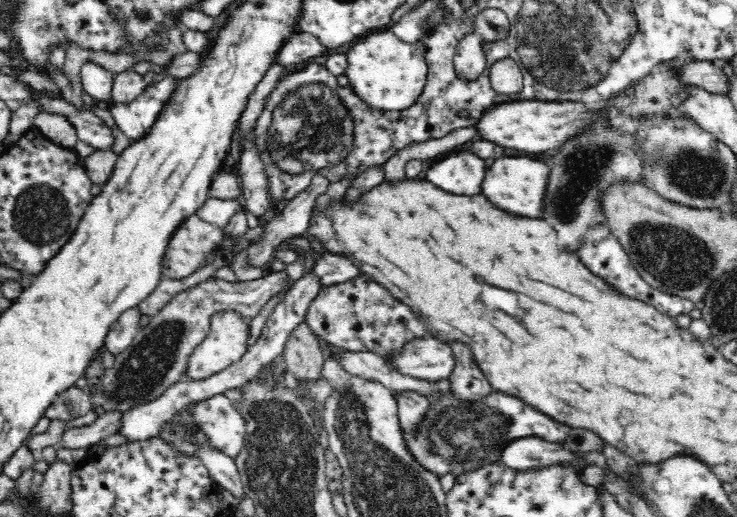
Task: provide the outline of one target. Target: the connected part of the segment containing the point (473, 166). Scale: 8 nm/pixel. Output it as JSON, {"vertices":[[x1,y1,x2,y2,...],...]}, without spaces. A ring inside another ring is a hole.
{"vertices":[[464,152,448,156,446,160,434,164,426,178,434,186,438,186,444,192,456,194,456,196,476,196,482,194,482,182,486,178,486,160]]}

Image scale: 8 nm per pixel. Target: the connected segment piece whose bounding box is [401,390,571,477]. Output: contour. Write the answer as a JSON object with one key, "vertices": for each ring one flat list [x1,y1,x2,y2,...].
{"vertices":[[492,391,477,401,463,399,456,393,440,395,421,416,414,431,402,428,406,451,428,472,437,477,463,474,500,463,512,441,526,437,540,437,548,442,564,442,571,428,538,412,512,395]]}

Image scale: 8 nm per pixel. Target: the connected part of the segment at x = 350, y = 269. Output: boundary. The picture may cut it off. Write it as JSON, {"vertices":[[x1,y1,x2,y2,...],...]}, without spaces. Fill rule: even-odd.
{"vertices":[[325,251,318,260,310,262,308,269,314,271,324,285,343,283,363,273,354,258,332,251]]}

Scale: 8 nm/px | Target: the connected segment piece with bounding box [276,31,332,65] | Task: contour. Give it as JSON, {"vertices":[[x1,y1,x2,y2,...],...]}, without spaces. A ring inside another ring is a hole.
{"vertices":[[299,31,294,37,288,40,283,50,280,50,280,56,276,63,295,64,302,62,314,56,330,56,332,49,312,32]]}

